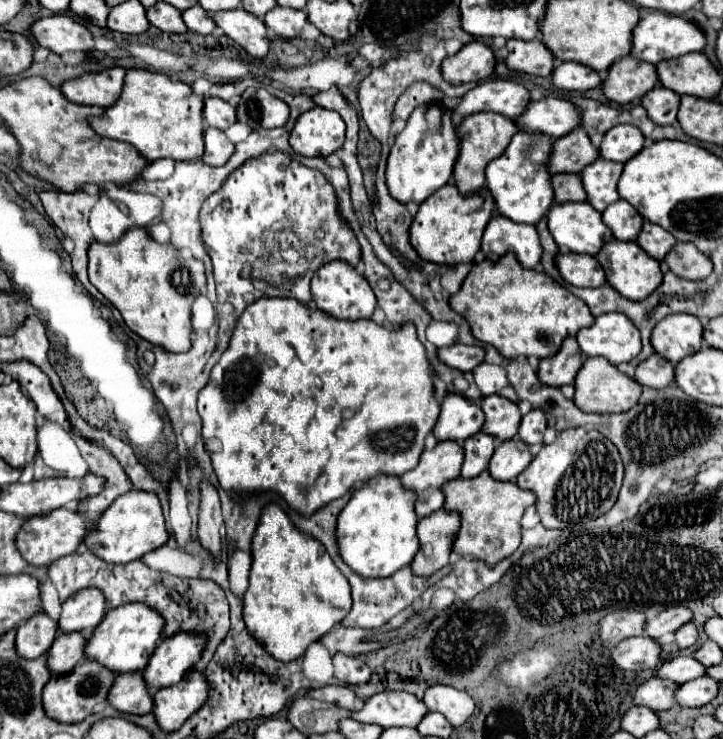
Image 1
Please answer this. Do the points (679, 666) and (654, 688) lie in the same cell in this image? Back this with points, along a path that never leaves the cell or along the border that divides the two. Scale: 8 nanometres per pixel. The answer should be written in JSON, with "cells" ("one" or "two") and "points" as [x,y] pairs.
{"cells":"two","points":[[657,676],[659,678],[671,679],[671,682],[676,682],[679,686]]}

